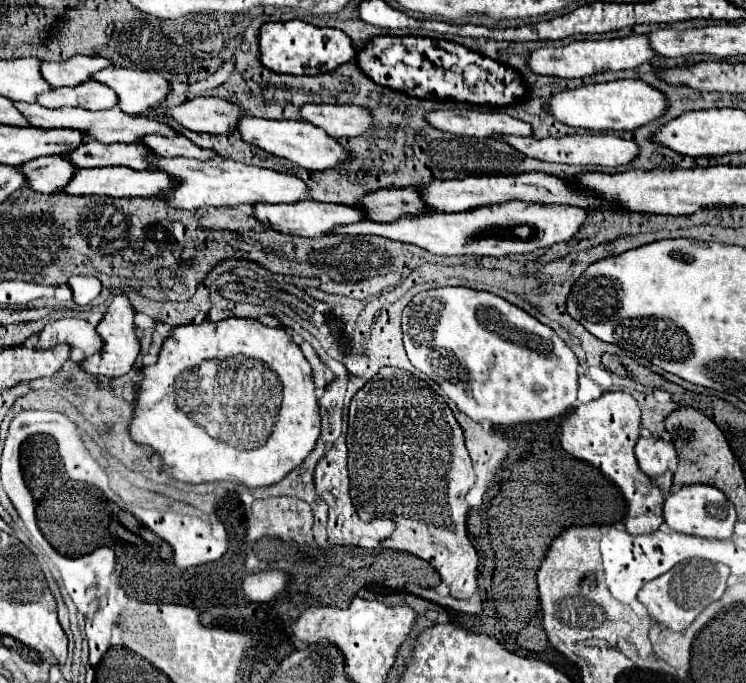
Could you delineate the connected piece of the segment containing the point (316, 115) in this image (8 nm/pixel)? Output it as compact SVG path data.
M306 103L300 107L300 117L320 129L330 137L358 137L372 125L368 111L356 105L314 105Z

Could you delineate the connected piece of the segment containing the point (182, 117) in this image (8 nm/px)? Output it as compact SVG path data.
M196 97L178 107L158 105L140 115L144 117L160 115L180 123L190 131L222 135L222 133L228 133L228 123L232 123L236 115L242 115L242 111L236 111L232 103L224 103L224 99L218 99L218 97Z

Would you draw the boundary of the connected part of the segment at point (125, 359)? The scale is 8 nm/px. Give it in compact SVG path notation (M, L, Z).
M116 295L114 297L114 301L110 303L104 319L98 323L96 331L102 337L104 347L100 349L100 353L84 359L80 363L80 367L86 373L94 375L94 377L100 377L100 375L104 375L104 377L126 375L132 369L132 365L134 365L134 361L136 361L138 353L140 353L140 343L138 343L138 337L134 335L134 309L128 303L128 297L124 297L124 295Z

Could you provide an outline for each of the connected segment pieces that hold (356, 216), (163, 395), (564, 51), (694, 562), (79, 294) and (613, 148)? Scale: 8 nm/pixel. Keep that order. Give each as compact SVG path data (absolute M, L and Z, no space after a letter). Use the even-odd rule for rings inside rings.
M310 199L296 201L296 203L280 203L280 205L256 203L252 205L252 217L278 233L300 235L300 237L324 237L328 231L332 231L332 227L362 221L362 213L356 207L330 205L330 203L320 203L320 201L310 201Z
M230 317L218 323L202 321L200 325L190 323L174 327L168 339L164 339L158 361L154 365L142 367L142 381L138 383L138 397L128 433L134 443L152 447L154 453L162 459L164 471L178 481L192 485L208 481L232 481L250 489L274 485L310 455L320 435L320 411L312 383L312 369L300 347L282 327L266 327L256 319ZM236 355L244 355L244 359L260 359L260 363L264 363L264 367L272 367L272 375L280 379L280 419L276 419L276 427L272 427L272 435L268 435L264 447L232 447L232 443L224 443L224 439L216 439L216 435L208 435L204 427L196 427L196 423L192 423L192 419L180 411L180 407L184 407L184 399L188 399L188 391L192 391L192 387L184 387L184 371L192 371L192 367L196 367L196 363L204 363L204 359L236 359Z
M630 35L622 39L586 39L586 41L574 41L564 47L540 47L528 57L528 67L536 75L548 75L548 77L588 77L604 71L622 71L622 69L634 69L642 65L644 61L650 61L654 57L652 47L648 47L648 39L644 35Z
M688 559L672 567L668 573L648 581L640 593L638 601L648 609L650 617L662 625L666 625L672 631L686 629L712 601L718 601L724 593L726 579L730 575L730 569L722 563L702 561L702 559Z
M70 277L68 285L70 285L74 301L78 305L88 305L92 299L96 299L100 295L100 289L102 289L100 281L92 279L92 277Z
M584 133L584 135L566 135L566 137L544 137L536 139L530 137L516 137L516 135L492 135L496 139L502 139L512 149L524 153L526 157L534 157L540 161L550 163L568 163L568 165L602 165L602 167L620 167L630 163L638 155L638 145L634 141L620 139L616 135L608 133Z

